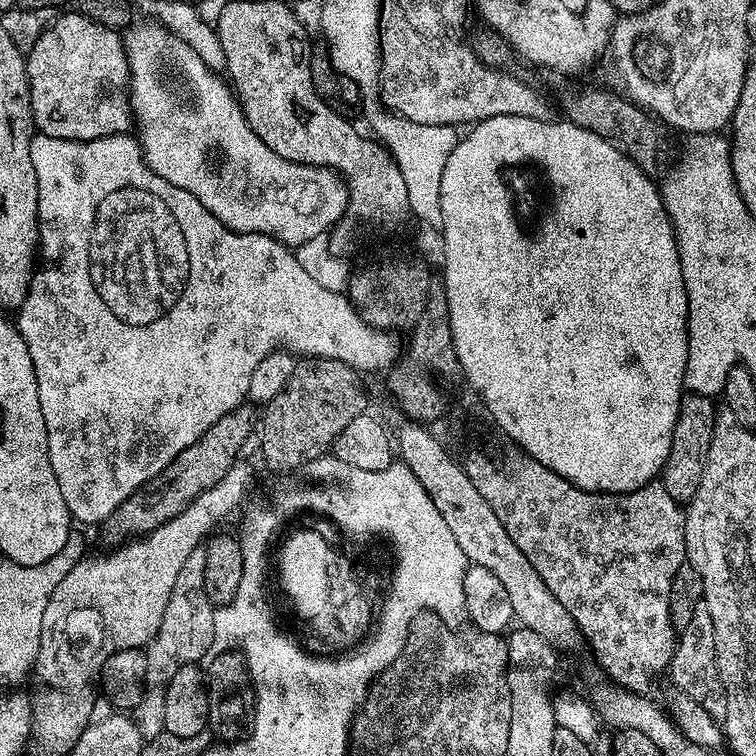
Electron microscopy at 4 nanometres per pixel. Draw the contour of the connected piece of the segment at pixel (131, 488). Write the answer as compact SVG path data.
M36 134L33 135L30 142L30 162L34 162L34 178L38 178L38 223L40 223L38 267L33 271L32 285L28 288L26 298L20 303L18 309L20 317L15 317L14 323L22 334L22 342L26 342L26 350L30 350L30 362L34 366L34 374L38 382L38 402L42 406L42 422L46 422L50 466L54 466L54 478L58 478L58 486L62 489L62 499L66 501L66 510L72 515L72 519L77 525L103 525L104 520L110 518L110 514L114 514L114 510L118 510L118 506L122 506L122 502L126 502L126 498L130 498L130 494L134 494L147 480L154 479L158 473L166 470L166 466L170 466L170 462L174 462L174 458L178 458L178 454L182 454L182 450L194 446L194 442L198 442L198 438L202 438L202 434L206 434L206 430L210 430L210 426L214 426L214 422L218 422L218 418L222 418L222 414L245 403L248 400L250 378L254 375L254 369L258 366L258 362L262 362L262 358L266 358L266 354L277 350L287 350L300 358L337 360L343 364L349 364L352 369L362 374L366 371L383 373L400 359L402 344L392 337L395 335L391 331L367 324L361 318L360 311L352 305L352 301L344 292L331 292L326 290L326 286L318 286L318 282L314 282L314 278L310 278L310 274L306 274L306 270L302 270L295 251L289 245L281 244L279 240L257 232L230 230L218 218L214 218L214 214L210 214L210 210L206 210L206 206L202 206L202 202L198 202L198 198L194 198L194 194L186 194L186 190L178 190L178 186L170 186L170 182L166 182L166 178L154 174L154 170L150 170L150 166L144 160L144 154L140 150L140 141L135 135L107 136L97 140L63 140Z

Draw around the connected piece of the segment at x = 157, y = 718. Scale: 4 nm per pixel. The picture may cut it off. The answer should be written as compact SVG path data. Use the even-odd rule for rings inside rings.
M201 546L190 553L182 565L178 579L174 581L174 590L170 590L170 602L166 602L166 614L162 614L162 626L158 626L158 634L146 646L146 687L134 709L136 725L140 727L140 735L145 741L165 735L164 687L170 678L174 678L182 666L203 661L213 651L212 643L218 640L218 632L214 628L214 605L210 598L206 598L205 570L206 550Z

